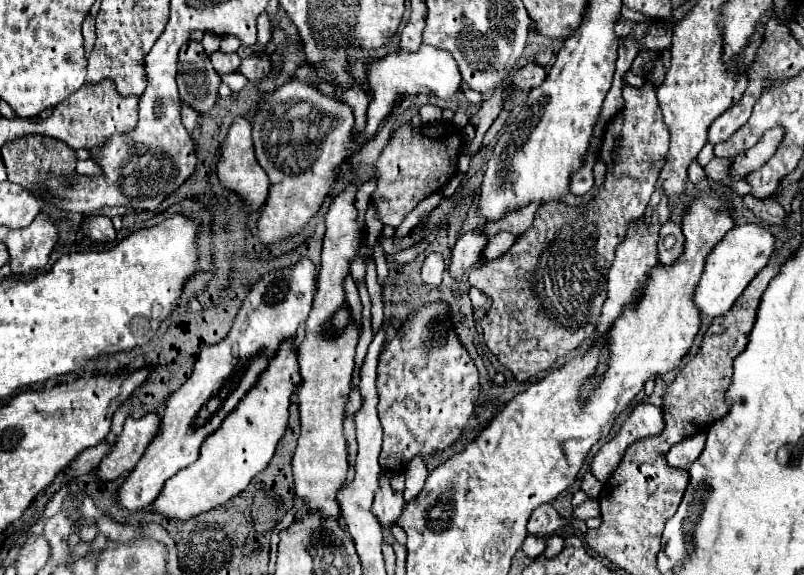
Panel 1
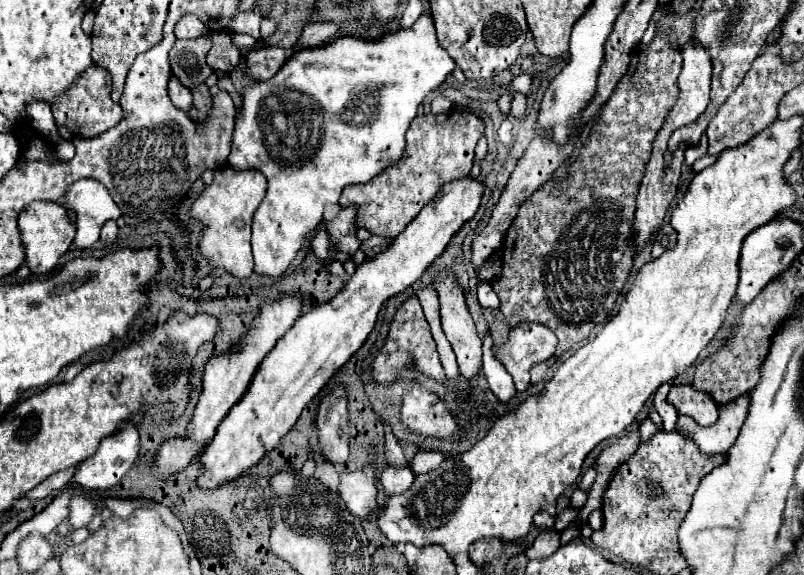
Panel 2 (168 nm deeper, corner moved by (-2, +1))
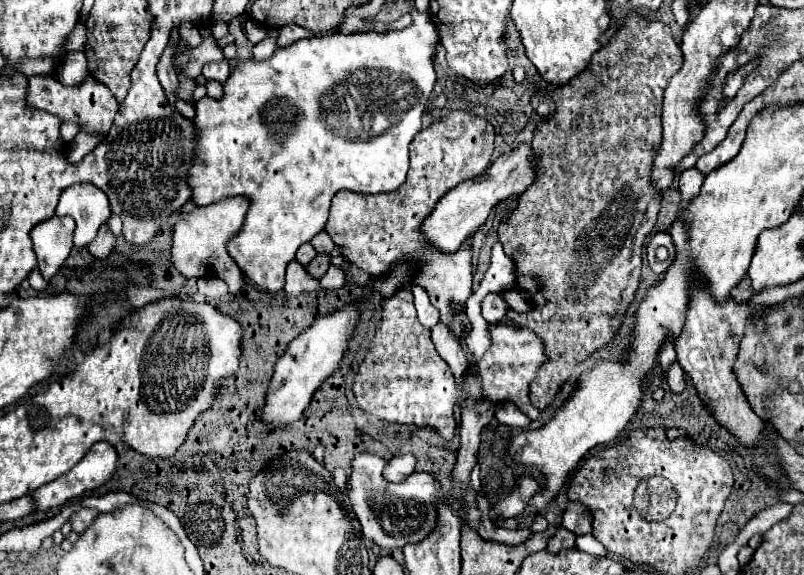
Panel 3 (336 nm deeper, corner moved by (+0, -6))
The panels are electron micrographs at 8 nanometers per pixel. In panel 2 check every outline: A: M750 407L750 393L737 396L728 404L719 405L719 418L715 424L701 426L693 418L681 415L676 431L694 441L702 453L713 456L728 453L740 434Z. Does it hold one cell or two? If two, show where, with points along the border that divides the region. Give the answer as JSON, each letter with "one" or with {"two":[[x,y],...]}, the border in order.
{"A":"one"}

